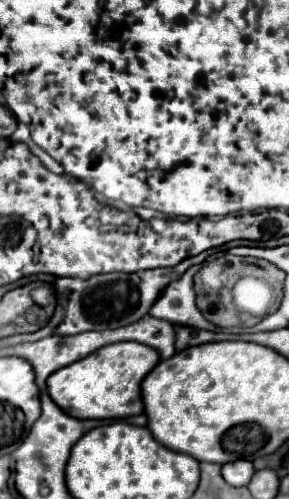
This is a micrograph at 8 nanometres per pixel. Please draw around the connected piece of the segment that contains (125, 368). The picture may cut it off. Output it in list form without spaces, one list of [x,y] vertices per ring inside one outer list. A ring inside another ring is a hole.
[[[139,342],[107,344],[87,358],[81,358],[79,362],[51,374],[51,378],[47,378],[49,396],[57,406],[61,406],[65,414],[71,414],[75,418],[129,418],[143,412],[141,382],[157,362],[159,354],[151,346],[143,346]]]

